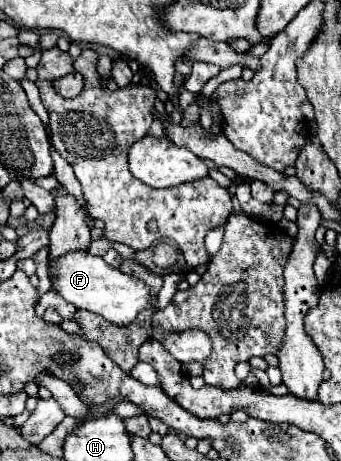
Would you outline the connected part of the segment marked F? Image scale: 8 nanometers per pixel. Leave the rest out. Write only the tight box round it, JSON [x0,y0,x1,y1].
[50,253,156,327]

